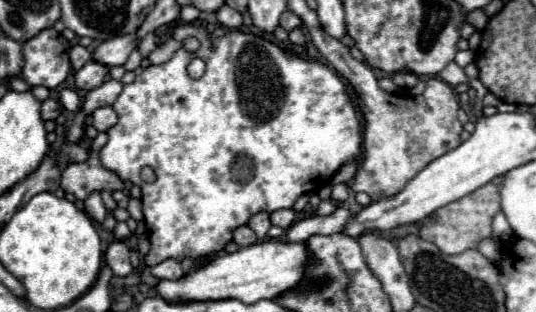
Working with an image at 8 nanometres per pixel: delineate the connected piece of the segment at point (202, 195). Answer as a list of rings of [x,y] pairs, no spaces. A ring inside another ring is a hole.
[[[183,24],[173,30],[173,38],[179,42],[183,42],[187,38],[197,38],[201,46],[197,52],[187,52],[185,48],[179,48],[169,62],[159,64],[159,66],[147,66],[131,84],[123,86],[123,92],[119,94],[119,98],[113,104],[113,110],[119,114],[119,122],[107,130],[109,140],[101,148],[103,166],[117,172],[117,176],[123,176],[123,180],[131,180],[133,184],[137,184],[143,190],[141,204],[143,204],[145,224],[147,224],[149,240],[151,240],[151,250],[145,256],[147,266],[155,266],[167,258],[173,258],[179,262],[183,262],[185,258],[191,258],[195,262],[209,258],[211,254],[215,254],[215,250],[223,250],[233,240],[233,230],[247,224],[247,220],[253,214],[257,214],[261,210],[273,212],[273,210],[281,210],[281,208],[293,208],[301,194],[323,188],[331,180],[331,176],[345,164],[345,158],[353,158],[353,154],[357,154],[357,156],[361,154],[361,130],[359,130],[355,106],[347,94],[343,78],[329,66],[319,64],[319,62],[307,62],[291,52],[285,52],[283,48],[271,44],[269,40],[265,40],[261,36],[245,34],[241,30],[231,30],[231,32],[227,32],[227,36],[223,36],[219,40],[209,40],[209,34],[203,28],[197,28],[193,24]],[[195,56],[201,56],[207,64],[205,74],[197,80],[193,80],[187,74],[187,66]],[[143,166],[151,166],[155,170],[157,180],[153,184],[147,184],[141,180]]]

